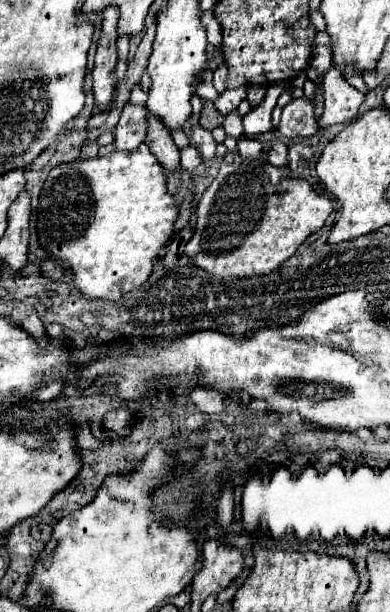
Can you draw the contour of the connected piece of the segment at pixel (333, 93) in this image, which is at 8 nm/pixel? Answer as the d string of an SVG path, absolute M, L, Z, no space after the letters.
M314 69L308 71L308 77L316 83L320 81L324 87L324 115L320 119L322 127L330 127L334 123L346 123L354 119L364 103L364 93L354 89L336 69L318 75Z

